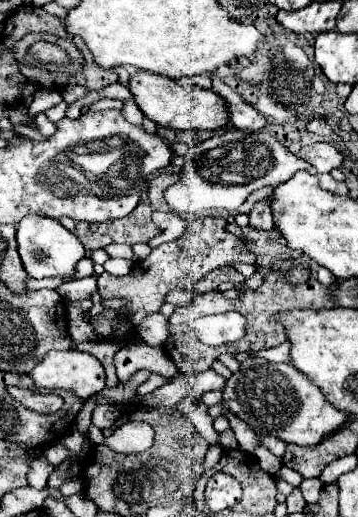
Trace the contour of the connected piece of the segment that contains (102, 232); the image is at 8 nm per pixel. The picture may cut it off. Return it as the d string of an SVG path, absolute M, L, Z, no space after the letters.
M139 200L137 208L119 220L111 222L99 222L99 224L89 224L89 222L75 222L69 218L61 218L59 222L73 232L81 244L89 250L105 248L111 242L125 242L125 244L139 244L139 242L149 242L153 236L159 234L159 228L151 220L151 206L147 200Z

